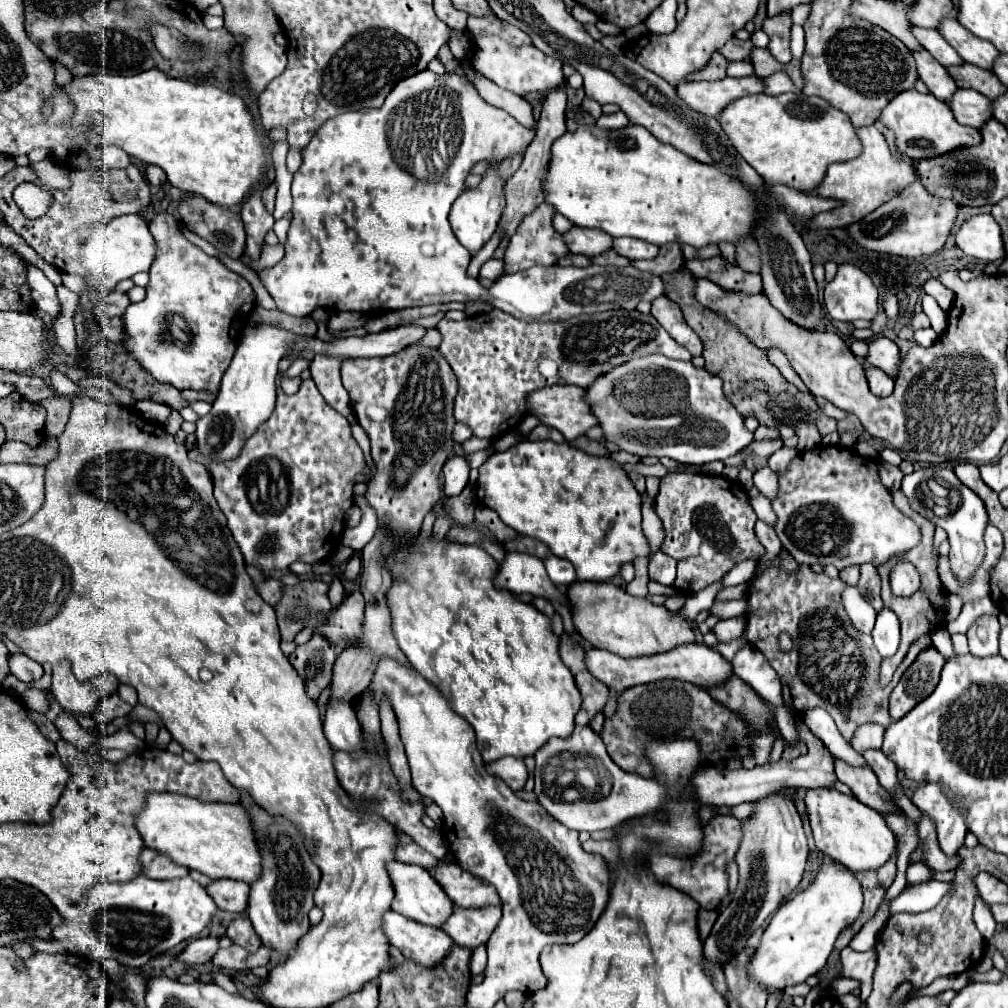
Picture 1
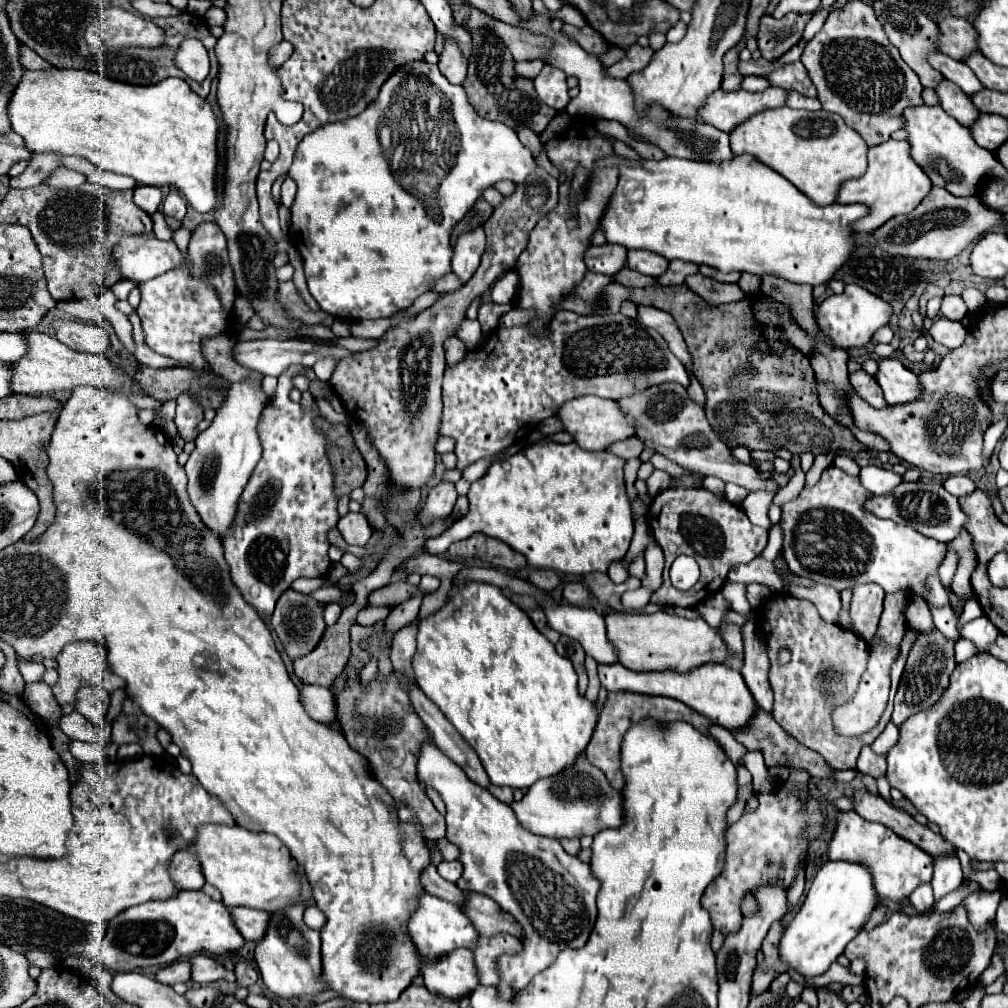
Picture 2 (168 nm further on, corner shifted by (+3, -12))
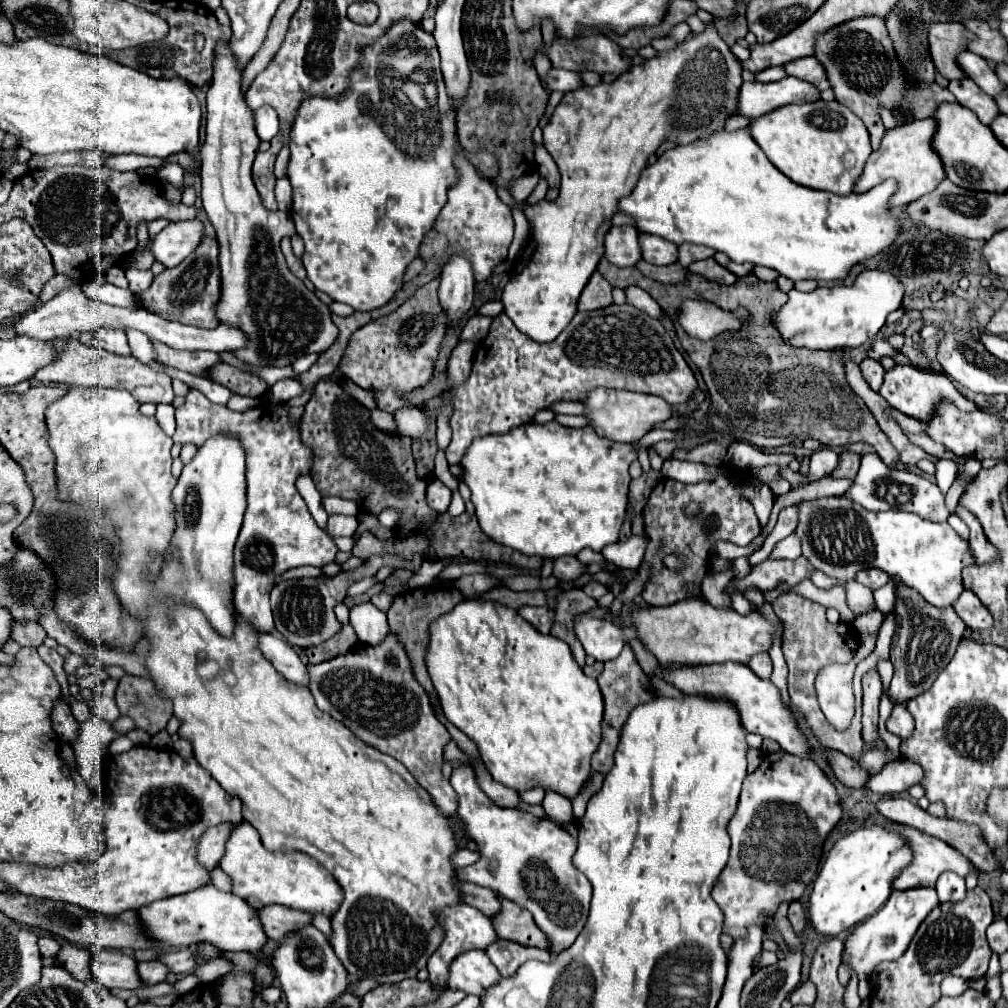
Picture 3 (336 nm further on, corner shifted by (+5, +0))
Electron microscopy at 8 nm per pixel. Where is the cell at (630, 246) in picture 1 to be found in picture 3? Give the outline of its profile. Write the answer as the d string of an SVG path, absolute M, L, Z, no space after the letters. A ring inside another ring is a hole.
M639 234L639 246L641 246L641 256L645 262L659 264L659 266L677 262L677 246L659 236Z

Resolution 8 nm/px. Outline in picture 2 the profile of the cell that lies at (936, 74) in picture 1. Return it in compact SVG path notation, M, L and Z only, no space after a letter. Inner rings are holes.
M949 80L939 82L939 86L935 88L935 92L937 92L939 100L941 100L943 110L945 110L947 114L951 114L951 116L953 116L957 122L961 122L963 126L971 126L971 124L977 120L977 116L981 114L981 112L973 106L971 98L965 96L963 90L961 90L957 84L949 82Z

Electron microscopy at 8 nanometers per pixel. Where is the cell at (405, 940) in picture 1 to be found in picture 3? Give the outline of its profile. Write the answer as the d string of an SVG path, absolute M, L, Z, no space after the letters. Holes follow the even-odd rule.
M467 950L451 962L447 988L481 996L483 990L487 990L487 986L493 986L499 978L501 974L495 970L485 950Z

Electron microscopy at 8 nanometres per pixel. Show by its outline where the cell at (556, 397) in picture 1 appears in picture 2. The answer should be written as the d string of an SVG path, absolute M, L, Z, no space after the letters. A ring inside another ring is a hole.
M581 396L575 400L569 400L561 406L559 414L557 414L565 426L565 430L575 438L575 442L591 452L601 452L607 450L613 442L619 440L627 440L635 434L633 424L627 420L625 412L619 408L617 402L613 400L605 400L605 398L597 398L597 396Z

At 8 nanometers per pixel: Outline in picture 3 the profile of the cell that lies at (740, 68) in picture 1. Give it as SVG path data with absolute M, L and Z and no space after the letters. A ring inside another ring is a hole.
M771 66L771 68L765 68L765 70L757 72L755 80L759 80L759 82L775 82L775 80L785 78L785 76L787 74L785 74L785 70L781 66Z

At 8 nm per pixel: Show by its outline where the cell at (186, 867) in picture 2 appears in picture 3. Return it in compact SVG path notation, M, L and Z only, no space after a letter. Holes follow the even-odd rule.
M219 824L209 828L197 842L197 862L207 868L213 870L219 864L219 858L223 856L225 850L225 840L227 834L231 832L233 824Z

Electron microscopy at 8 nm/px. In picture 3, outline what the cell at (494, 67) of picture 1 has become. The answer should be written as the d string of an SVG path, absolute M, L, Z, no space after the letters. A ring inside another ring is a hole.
M551 68L545 76L545 84L547 84L547 90L559 90L559 92L571 92L571 90L577 90L581 86L581 80L575 72L567 72L563 68Z

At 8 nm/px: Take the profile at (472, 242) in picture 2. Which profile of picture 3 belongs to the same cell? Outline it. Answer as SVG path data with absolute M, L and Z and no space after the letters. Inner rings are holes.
M453 256L441 270L441 286L439 286L439 300L445 312L449 314L449 326L455 324L473 304L475 292L475 278L473 266L467 258Z

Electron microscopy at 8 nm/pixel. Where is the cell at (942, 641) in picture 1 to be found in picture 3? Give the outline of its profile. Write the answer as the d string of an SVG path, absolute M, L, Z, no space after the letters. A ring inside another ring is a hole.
M827 496L817 500L803 500L795 504L799 510L799 524L795 528L795 536L801 540L803 556L821 572L825 572L829 578L835 578L839 582L851 582L855 580L857 572L867 568L879 568L887 572L897 582L917 590L929 604L937 608L951 606L959 594L963 592L961 584L961 570L965 566L973 564L969 546L965 540L961 540L953 528L943 522L935 524L929 520L919 518L917 514L909 514L903 510L887 510L887 512L871 512L865 510L861 504L849 500L847 496Z

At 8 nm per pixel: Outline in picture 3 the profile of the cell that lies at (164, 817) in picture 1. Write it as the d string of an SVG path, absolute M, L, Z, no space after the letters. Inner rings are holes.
M245 820L233 826L225 842L225 854L219 868L231 878L233 894L243 898L251 908L261 908L265 904L283 904L287 908L311 914L323 912L331 916L341 902L339 884L319 862L297 850L267 850L259 840L257 830Z

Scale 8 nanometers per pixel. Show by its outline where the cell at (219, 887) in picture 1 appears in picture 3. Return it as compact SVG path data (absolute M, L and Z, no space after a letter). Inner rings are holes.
M279 904L259 908L257 916L261 920L261 926L263 926L267 938L271 938L275 942L281 942L287 934L291 934L291 930L311 922L311 916L307 912L291 910L287 906L279 906Z

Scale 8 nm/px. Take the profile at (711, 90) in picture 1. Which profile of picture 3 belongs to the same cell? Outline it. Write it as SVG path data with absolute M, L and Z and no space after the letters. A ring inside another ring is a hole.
M783 78L777 82L743 82L737 96L737 116L757 118L759 114L767 114L779 106L817 100L819 90L809 82L799 78Z

